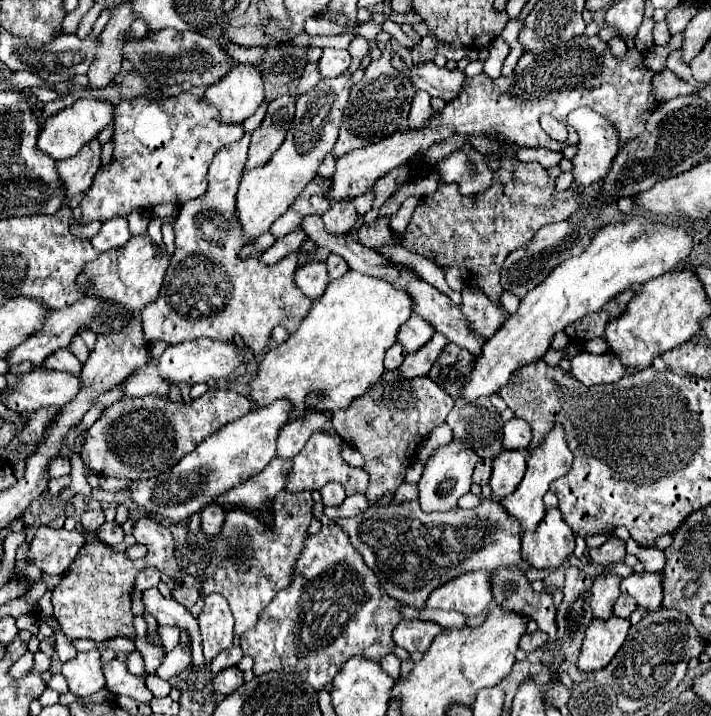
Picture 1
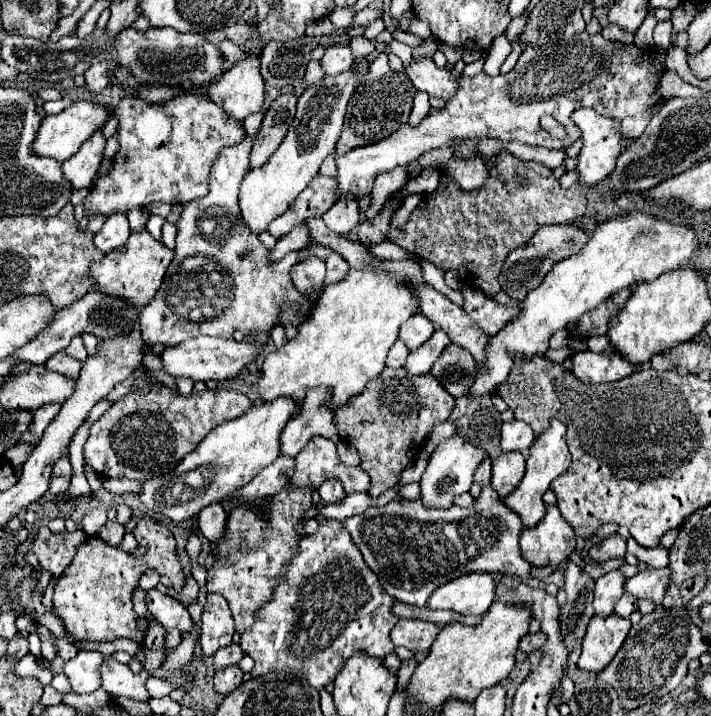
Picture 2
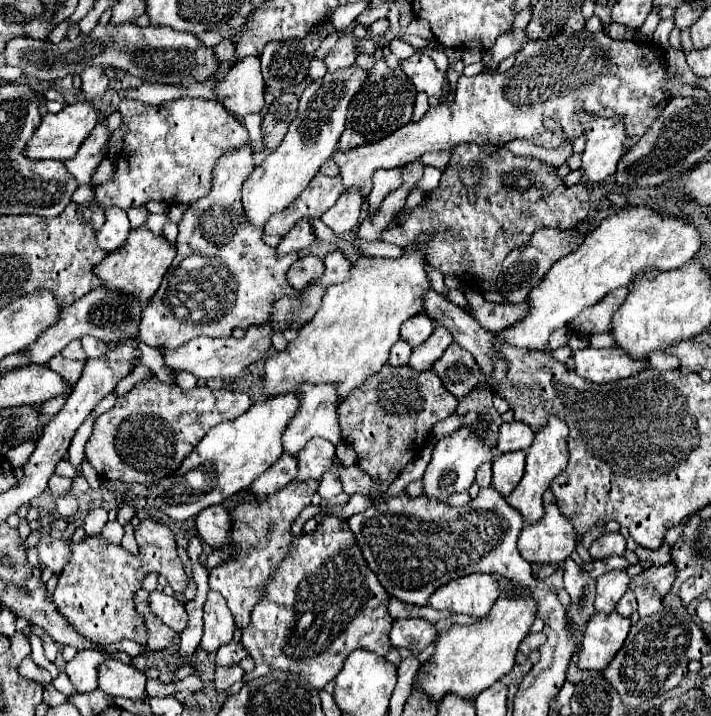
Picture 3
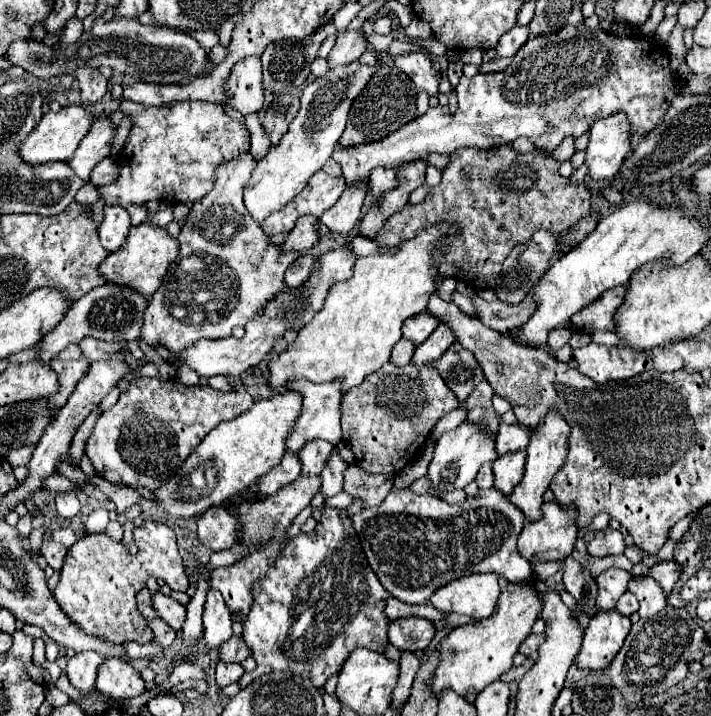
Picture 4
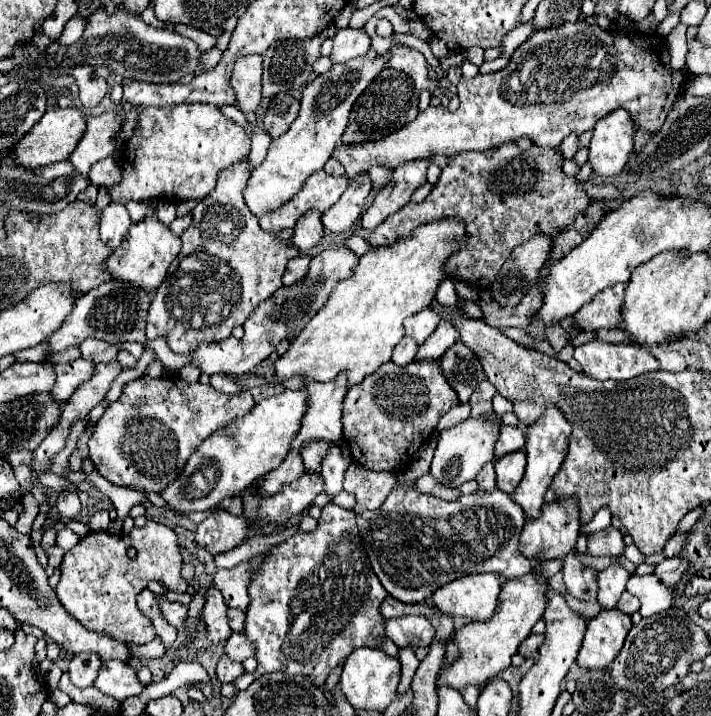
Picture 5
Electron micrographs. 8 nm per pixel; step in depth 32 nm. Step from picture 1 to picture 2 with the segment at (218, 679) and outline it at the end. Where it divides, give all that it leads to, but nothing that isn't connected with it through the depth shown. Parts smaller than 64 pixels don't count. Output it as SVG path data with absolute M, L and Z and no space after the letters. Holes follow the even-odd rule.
M238 666L220 668L214 674L214 690L220 694L230 694L236 688L236 684L242 684L242 676L244 672Z

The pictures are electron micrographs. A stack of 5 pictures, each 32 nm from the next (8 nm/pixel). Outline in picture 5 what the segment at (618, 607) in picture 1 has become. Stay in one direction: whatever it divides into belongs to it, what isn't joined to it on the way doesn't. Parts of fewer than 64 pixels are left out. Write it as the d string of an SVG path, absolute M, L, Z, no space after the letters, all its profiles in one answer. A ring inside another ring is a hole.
M624 592L616 608L618 608L620 612L624 612L624 614L634 614L634 612L638 612L638 608L640 608L640 602L638 602L638 600L636 600L632 594Z

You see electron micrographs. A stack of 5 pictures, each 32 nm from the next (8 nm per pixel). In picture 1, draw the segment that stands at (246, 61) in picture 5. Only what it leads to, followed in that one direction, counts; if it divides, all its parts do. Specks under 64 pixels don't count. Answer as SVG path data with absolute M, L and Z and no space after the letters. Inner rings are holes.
M236 64L220 82L206 88L204 98L220 112L222 122L244 122L264 102L264 80L254 64Z

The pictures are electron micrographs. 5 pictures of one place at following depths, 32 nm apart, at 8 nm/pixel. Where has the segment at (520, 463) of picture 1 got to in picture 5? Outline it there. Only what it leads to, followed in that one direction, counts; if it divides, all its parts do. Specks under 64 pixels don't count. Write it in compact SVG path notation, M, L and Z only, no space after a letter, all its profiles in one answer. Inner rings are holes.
M518 450L518 452L510 452L502 458L496 458L494 466L496 466L496 476L498 476L498 488L512 494L524 476L526 452Z

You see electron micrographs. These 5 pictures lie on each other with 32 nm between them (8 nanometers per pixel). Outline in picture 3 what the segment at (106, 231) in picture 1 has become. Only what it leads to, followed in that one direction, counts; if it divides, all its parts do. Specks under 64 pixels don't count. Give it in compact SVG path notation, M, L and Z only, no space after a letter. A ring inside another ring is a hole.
M106 208L106 222L98 232L98 246L106 252L114 252L120 248L130 234L130 222L124 210Z

